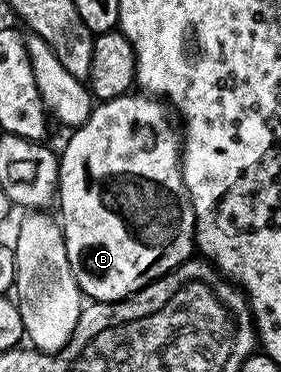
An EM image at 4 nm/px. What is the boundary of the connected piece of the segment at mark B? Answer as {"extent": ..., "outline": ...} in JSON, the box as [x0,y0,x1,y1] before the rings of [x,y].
{"extent":[57,92,195,302],"outline":[[[144,92],[97,102],[89,119],[70,133],[73,135],[66,140],[65,151],[60,151],[57,193],[59,206],[61,202],[61,235],[67,244],[67,260],[71,260],[71,272],[75,272],[75,284],[86,299],[117,302],[128,298],[188,262],[194,253],[195,212],[181,171],[183,134],[169,114],[170,107],[162,99]]]}

